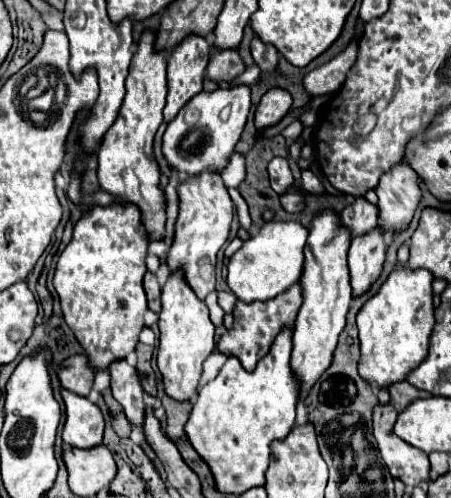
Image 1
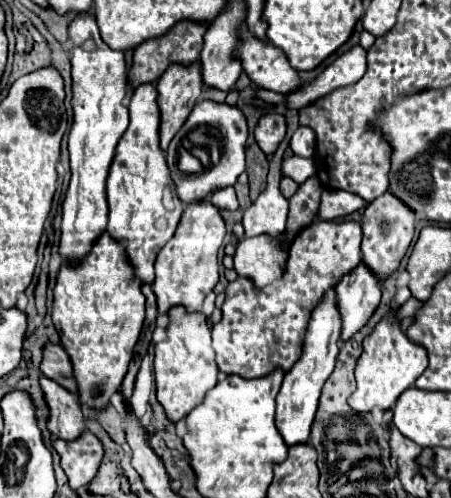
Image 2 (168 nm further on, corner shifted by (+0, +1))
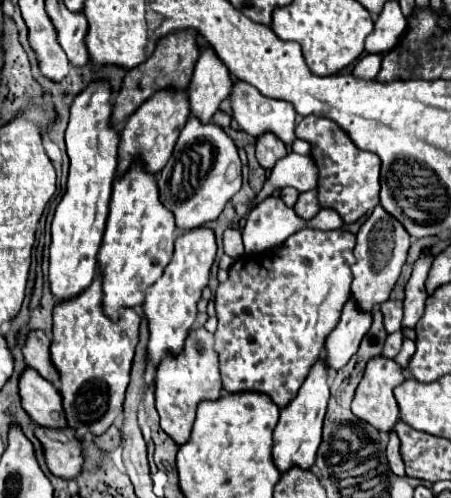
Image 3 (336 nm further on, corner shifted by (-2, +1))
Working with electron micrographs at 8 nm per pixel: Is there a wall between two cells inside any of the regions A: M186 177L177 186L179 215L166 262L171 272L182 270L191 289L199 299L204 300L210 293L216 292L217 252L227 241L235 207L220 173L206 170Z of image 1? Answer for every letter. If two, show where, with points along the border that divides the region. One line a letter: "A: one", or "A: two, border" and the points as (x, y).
A: one

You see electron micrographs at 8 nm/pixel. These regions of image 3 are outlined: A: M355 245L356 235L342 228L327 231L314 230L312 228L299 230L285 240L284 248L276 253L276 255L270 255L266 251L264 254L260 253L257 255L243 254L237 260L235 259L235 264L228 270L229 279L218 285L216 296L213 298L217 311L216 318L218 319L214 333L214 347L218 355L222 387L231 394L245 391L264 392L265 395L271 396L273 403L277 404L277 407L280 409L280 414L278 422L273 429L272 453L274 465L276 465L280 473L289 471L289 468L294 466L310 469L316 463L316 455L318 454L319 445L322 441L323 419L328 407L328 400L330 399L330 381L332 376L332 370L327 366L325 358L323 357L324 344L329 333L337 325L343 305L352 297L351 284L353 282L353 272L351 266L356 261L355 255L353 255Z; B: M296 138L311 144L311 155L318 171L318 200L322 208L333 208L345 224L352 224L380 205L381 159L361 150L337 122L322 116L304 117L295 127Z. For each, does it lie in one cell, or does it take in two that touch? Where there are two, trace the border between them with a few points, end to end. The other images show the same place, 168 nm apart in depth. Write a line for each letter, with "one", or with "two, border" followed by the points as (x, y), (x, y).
A: two, border (322, 356), (309, 368), (294, 396), (284, 406), (279, 408)
B: one

